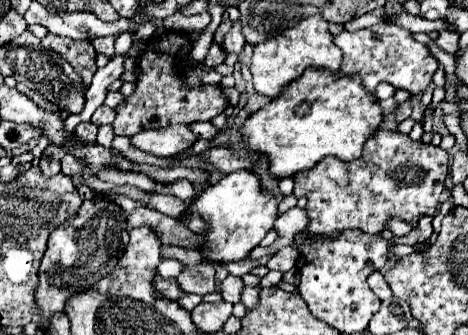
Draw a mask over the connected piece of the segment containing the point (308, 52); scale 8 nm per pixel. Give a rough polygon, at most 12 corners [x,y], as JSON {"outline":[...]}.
{"outline":[[310,16],[256,44],[254,88],[278,98],[310,66],[338,72],[328,22]]}

